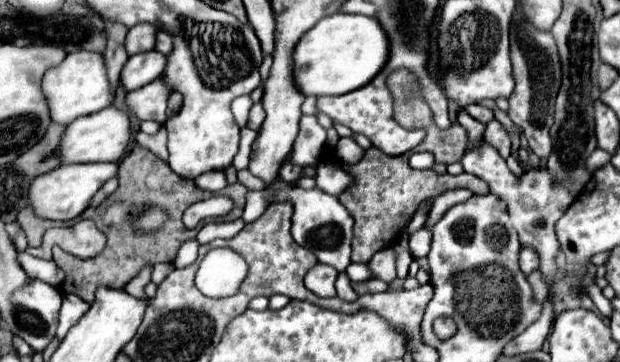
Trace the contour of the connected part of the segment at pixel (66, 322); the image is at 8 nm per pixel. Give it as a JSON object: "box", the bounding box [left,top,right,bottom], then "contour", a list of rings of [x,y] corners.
{"box":[57,295,89,339],"contour":[[[63,295],[63,307],[59,313],[59,329],[57,335],[63,339],[67,335],[67,331],[89,311],[89,305],[75,297],[75,295]]]}

